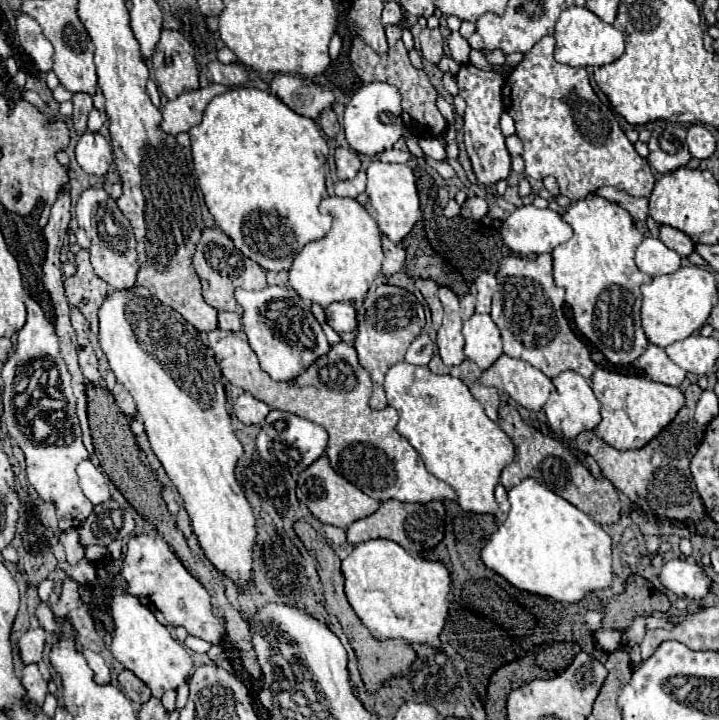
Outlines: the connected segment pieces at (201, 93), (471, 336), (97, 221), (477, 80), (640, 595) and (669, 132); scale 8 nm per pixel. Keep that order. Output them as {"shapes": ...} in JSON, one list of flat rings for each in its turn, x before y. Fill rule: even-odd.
{"shapes":[[[209,84,207,88,185,92,179,98,167,102,161,108,161,114,163,114,161,128,173,136,179,132,189,132,195,124,201,122,203,110,211,102,211,98,217,94,223,94,225,90,227,86,223,84]],[[473,314,467,322,463,322,463,336,465,356,481,370,489,368,503,354,499,330,489,314]],[[97,188,85,190,77,202,77,220,79,220,79,226,91,238,91,246,89,246,91,266,93,266,97,278,105,280,109,284,111,292,113,290,131,290,135,286,135,278,139,272,135,236,133,236,129,220,119,212,115,200,111,200,105,190,97,190]],[[463,64,455,74,459,96,467,102,465,108,465,150,469,154,473,172,481,184,497,184,501,178,507,178,511,172,511,156,505,148,505,138,499,128,499,116,503,114,501,86,503,76,495,70,481,70,473,64]],[[631,576,627,580,625,592,609,598,609,602,605,604,603,626,623,630,625,626,631,626,631,620,635,616,667,612,667,610,669,610,669,600,663,592,655,590,645,578]],[[659,120,655,128,651,130,651,140,649,140,649,164,661,172,673,172,681,166,687,166,691,160,687,142,685,142,685,128,671,124,667,120]]]}

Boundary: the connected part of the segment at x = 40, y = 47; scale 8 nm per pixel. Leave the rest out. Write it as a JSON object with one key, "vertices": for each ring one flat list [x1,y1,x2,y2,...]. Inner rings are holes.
{"vertices":[[25,12,17,14,17,44,35,60,41,72,49,72,53,68,53,46,43,36,41,26]]}

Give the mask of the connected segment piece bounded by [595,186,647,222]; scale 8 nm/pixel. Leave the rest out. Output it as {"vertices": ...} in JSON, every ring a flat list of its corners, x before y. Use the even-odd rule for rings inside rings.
{"vertices":[[603,186,603,188,597,188,595,190,597,196,603,196,615,204,619,204,621,208,625,208,633,220,637,222,645,222,647,218,647,198,635,198,623,190,617,190,617,188,611,188,611,186]]}

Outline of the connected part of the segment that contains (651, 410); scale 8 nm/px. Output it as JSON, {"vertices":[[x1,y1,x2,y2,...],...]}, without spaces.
{"vertices":[[603,368,595,370,595,374,591,376,591,388,595,392,595,398,601,402,603,416,603,420,595,428,595,434,617,450,643,448,677,416,677,412,685,404,683,392,679,388,653,382,647,376,625,376]]}

